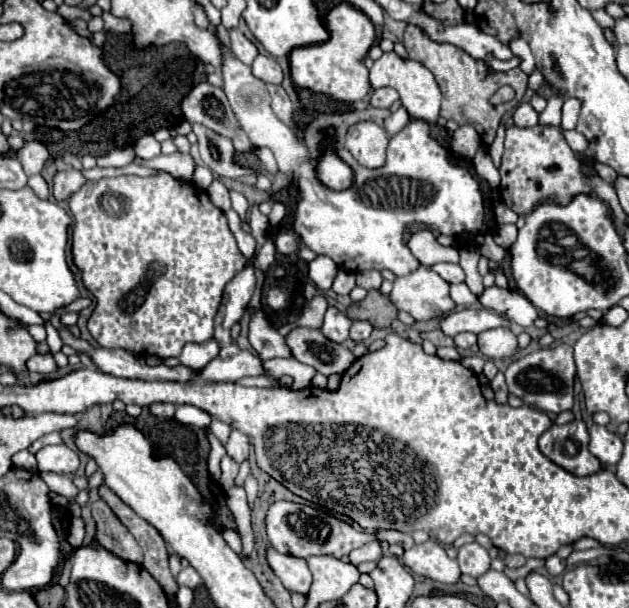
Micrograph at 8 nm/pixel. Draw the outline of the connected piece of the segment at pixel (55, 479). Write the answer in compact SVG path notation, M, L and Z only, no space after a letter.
M39 472L39 476L41 476L41 480L43 480L53 492L57 492L57 494L61 494L61 496L65 496L65 498L71 498L71 500L73 500L73 496L79 492L79 490L75 488L75 484L71 482L71 478L63 476L63 474Z

